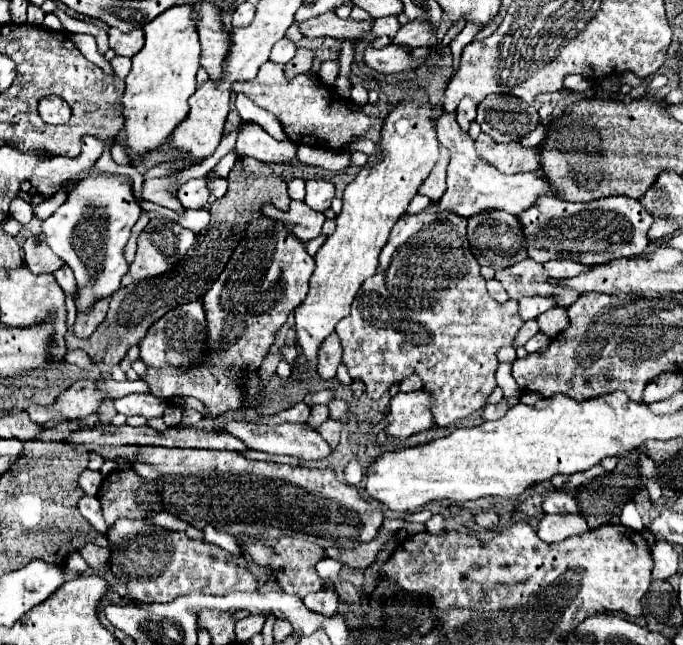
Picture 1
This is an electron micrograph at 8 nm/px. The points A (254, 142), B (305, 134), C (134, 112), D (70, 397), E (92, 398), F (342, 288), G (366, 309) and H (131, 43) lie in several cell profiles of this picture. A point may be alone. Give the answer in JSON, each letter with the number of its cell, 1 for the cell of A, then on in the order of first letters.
{"A":1,"B":2,"C":3,"D":4,"E":4,"F":5,"G":6,"H":7}

